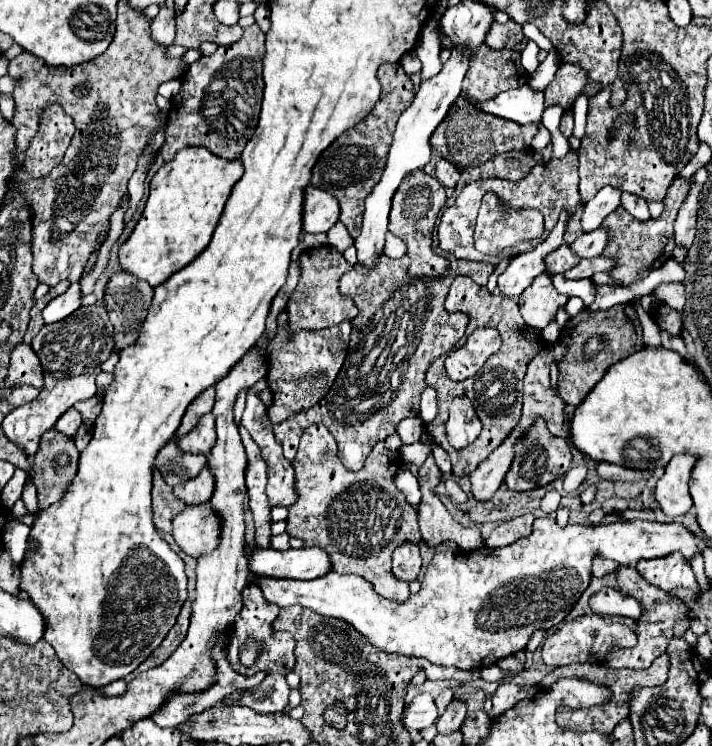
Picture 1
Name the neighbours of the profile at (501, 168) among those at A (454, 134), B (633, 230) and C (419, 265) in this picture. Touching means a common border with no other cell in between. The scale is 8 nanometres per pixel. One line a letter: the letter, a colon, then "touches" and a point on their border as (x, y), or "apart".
A: touches (496, 155)
B: apart
C: touches (437, 217)

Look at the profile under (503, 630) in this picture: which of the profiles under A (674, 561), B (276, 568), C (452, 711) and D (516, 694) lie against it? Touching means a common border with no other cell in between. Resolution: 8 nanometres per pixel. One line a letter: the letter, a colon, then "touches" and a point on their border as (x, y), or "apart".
A: touches (664, 556)
B: touches (289, 578)
C: apart
D: apart

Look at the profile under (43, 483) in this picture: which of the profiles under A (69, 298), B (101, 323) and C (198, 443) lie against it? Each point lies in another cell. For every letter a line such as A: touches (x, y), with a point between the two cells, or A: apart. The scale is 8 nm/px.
A: apart
B: touches (40, 441)
C: apart

